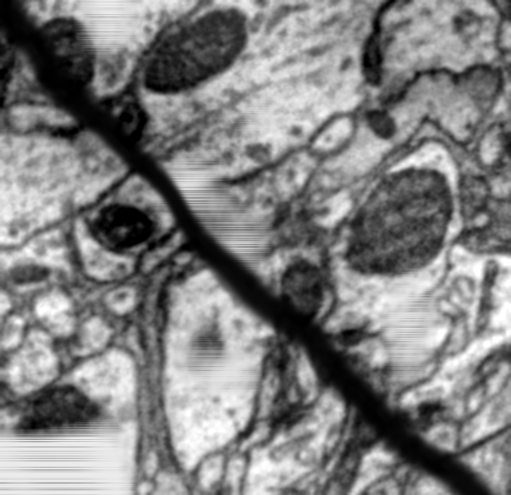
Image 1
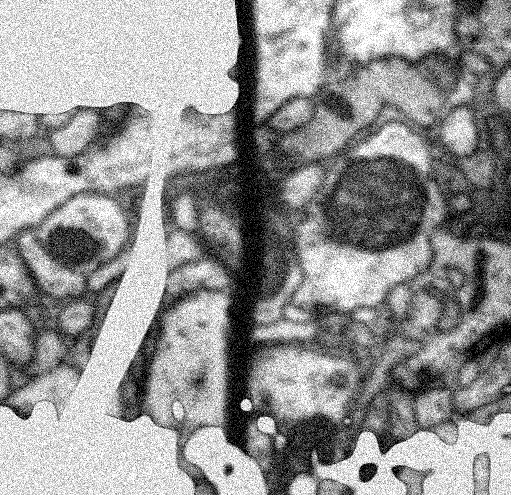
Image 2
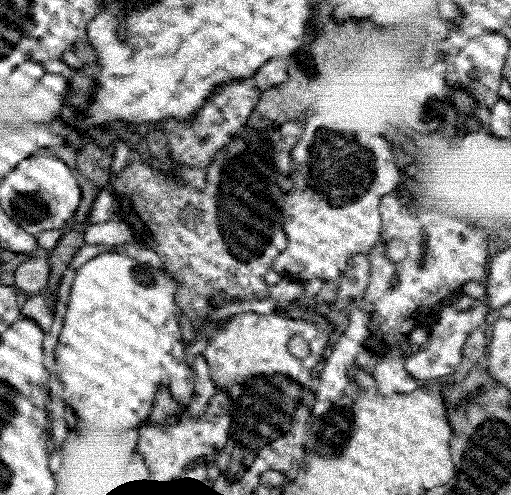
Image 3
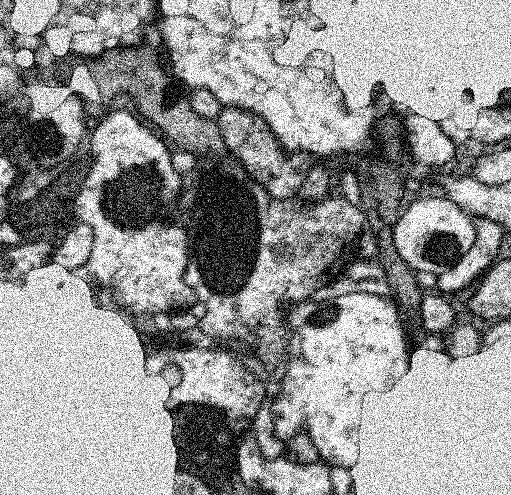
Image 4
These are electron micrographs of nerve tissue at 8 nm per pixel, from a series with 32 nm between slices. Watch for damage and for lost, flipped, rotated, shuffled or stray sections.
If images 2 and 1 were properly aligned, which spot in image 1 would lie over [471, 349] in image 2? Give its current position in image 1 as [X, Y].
[479, 371]

